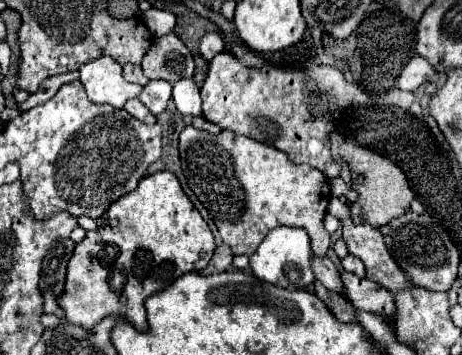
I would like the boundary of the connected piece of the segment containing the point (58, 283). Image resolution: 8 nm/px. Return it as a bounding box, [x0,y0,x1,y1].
[40,238,74,318]

